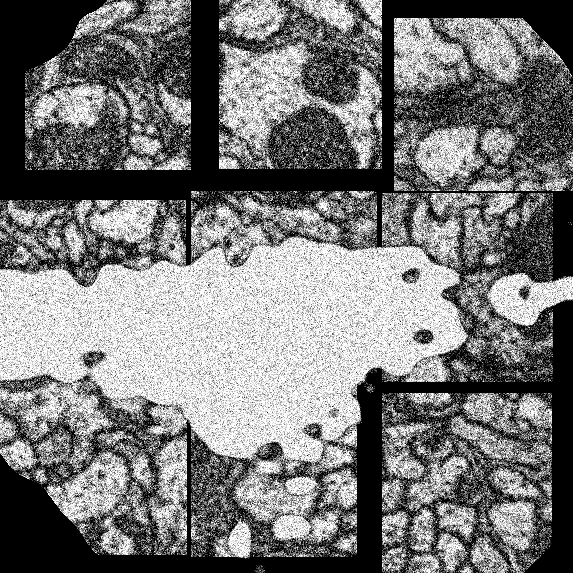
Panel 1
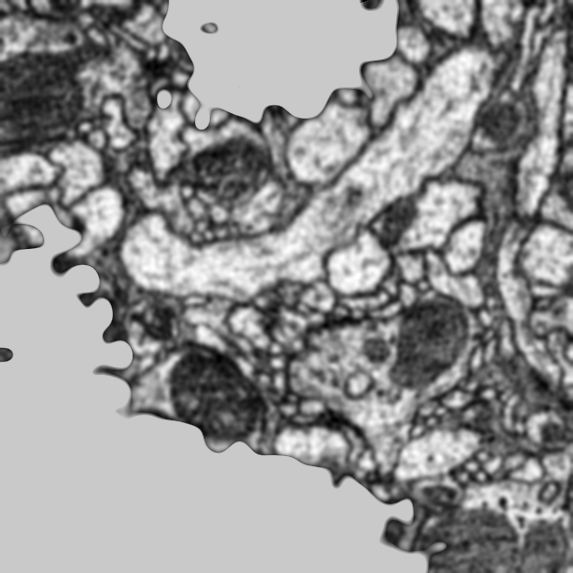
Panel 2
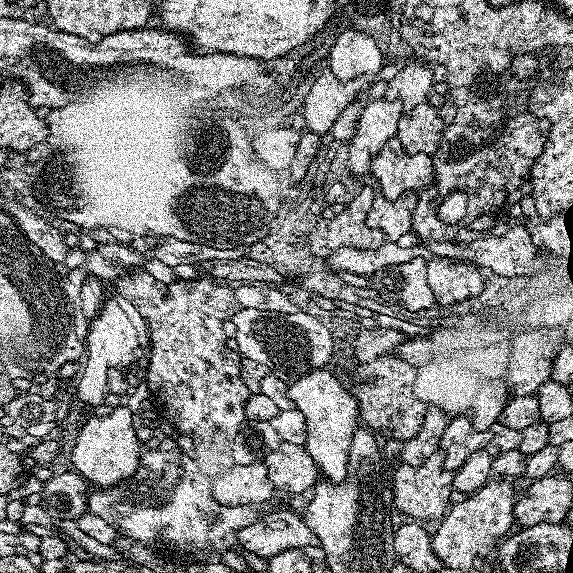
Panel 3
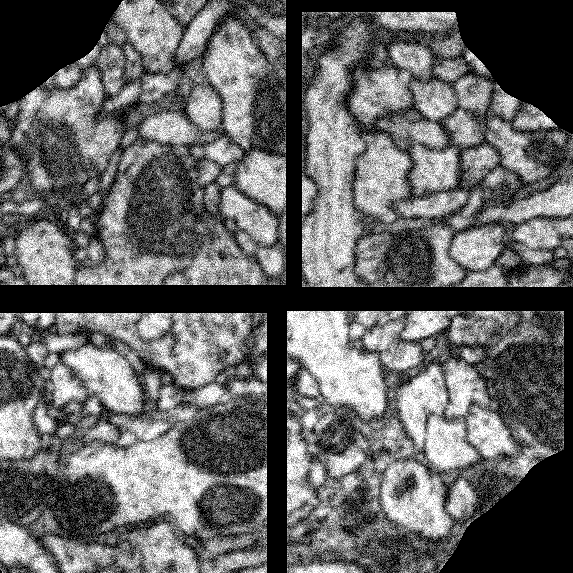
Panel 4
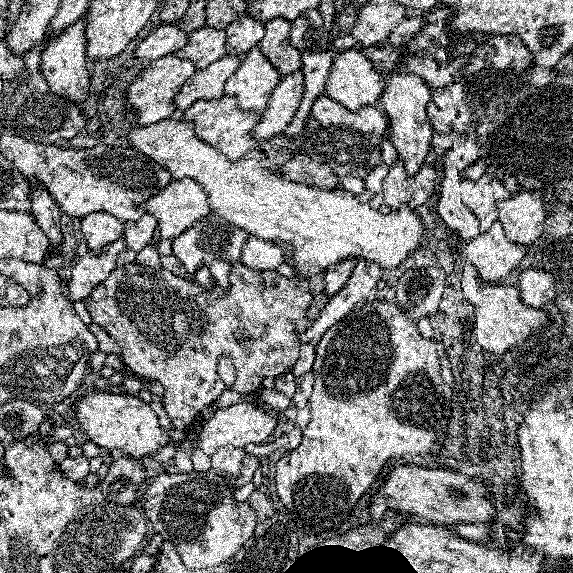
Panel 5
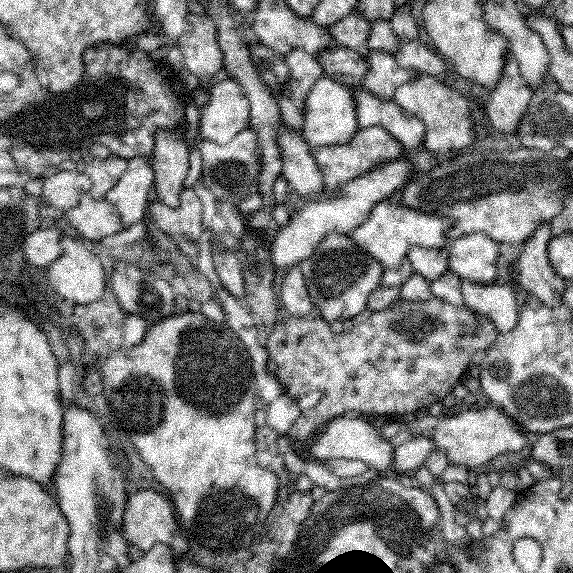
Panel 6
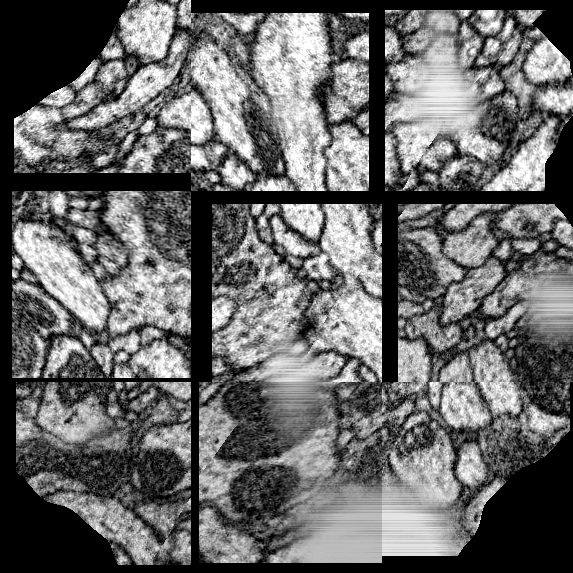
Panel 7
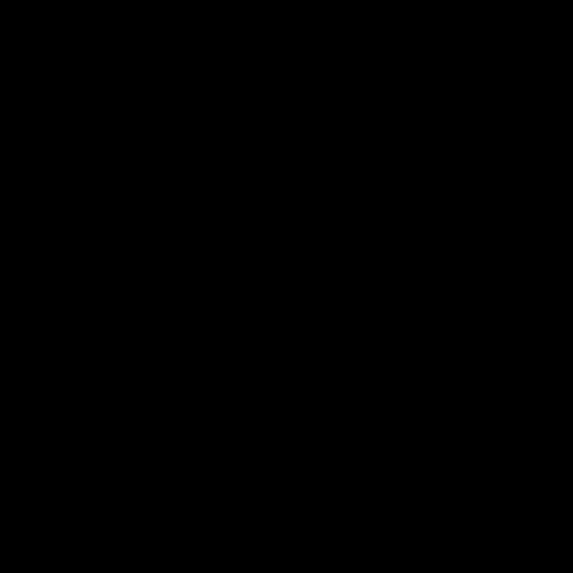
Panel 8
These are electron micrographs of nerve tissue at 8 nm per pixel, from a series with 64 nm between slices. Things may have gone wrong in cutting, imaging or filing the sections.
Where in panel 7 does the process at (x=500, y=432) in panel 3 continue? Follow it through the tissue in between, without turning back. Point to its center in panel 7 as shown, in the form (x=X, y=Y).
(x=420, y=40)

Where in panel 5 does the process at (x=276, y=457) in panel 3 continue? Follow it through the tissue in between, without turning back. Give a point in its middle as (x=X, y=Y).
(x=98, y=229)

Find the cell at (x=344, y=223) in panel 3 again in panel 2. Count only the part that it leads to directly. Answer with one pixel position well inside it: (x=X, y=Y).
(x=166, y=199)

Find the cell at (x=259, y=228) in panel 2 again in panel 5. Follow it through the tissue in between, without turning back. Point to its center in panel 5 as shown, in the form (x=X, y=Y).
(x=301, y=170)

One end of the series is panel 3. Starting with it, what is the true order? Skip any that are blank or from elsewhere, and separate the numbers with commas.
3, 6, 1, 5, 4, 7, 2

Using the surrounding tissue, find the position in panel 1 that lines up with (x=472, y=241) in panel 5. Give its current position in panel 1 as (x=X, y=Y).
(x=448, y=209)

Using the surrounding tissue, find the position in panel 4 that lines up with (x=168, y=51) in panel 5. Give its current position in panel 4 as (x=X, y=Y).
(x=406, y=69)

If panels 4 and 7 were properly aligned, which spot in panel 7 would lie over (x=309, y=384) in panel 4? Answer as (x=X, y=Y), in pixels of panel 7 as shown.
(x=364, y=369)

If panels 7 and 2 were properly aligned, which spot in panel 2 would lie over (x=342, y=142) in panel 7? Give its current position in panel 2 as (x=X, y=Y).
(x=355, y=134)

